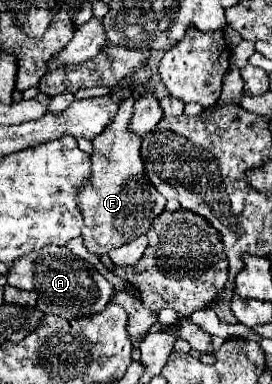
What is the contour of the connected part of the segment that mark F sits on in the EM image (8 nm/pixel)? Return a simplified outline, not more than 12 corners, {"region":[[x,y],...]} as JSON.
{"region":[[150,69],[126,81],[112,125],[92,139],[90,185],[76,201],[82,239],[106,255],[160,215],[166,199],[146,177],[128,131]]}

